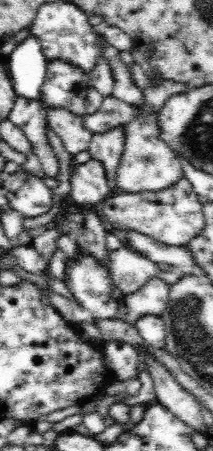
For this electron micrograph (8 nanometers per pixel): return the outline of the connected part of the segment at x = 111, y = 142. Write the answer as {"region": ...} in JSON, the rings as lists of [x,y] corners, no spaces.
{"region":[[[113,128],[103,134],[93,134],[89,156],[91,160],[99,160],[105,168],[105,178],[111,194],[119,192],[117,186],[117,168],[121,166],[121,158],[125,152],[125,128]]]}

